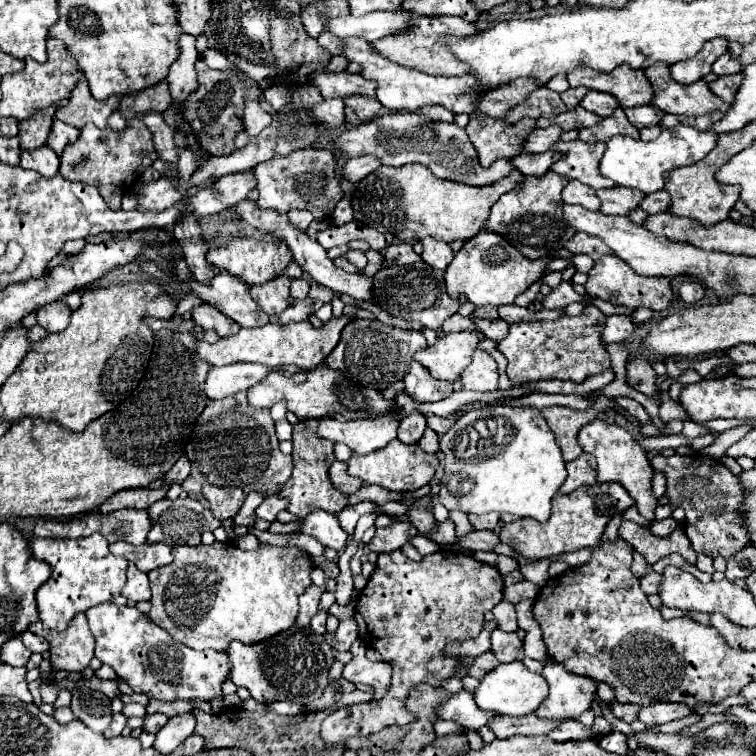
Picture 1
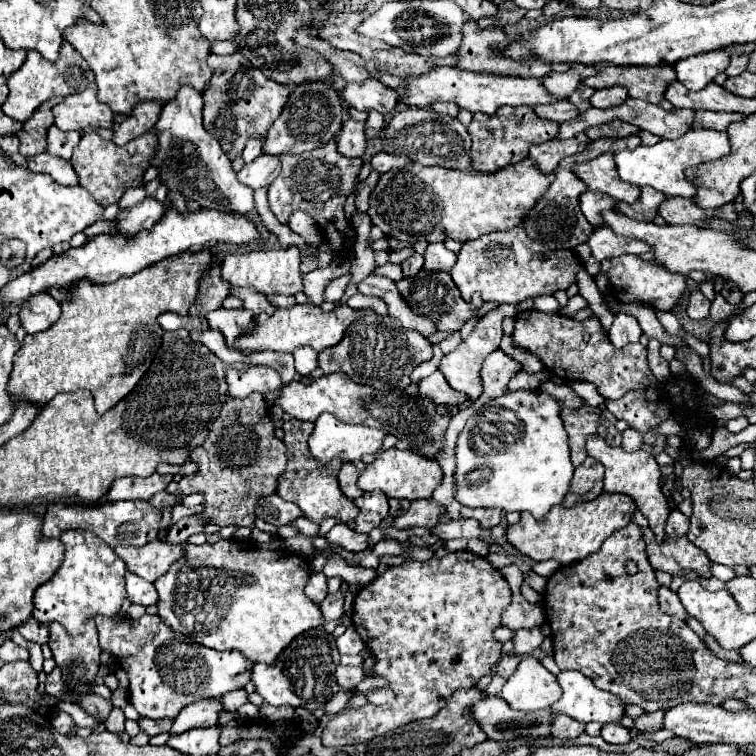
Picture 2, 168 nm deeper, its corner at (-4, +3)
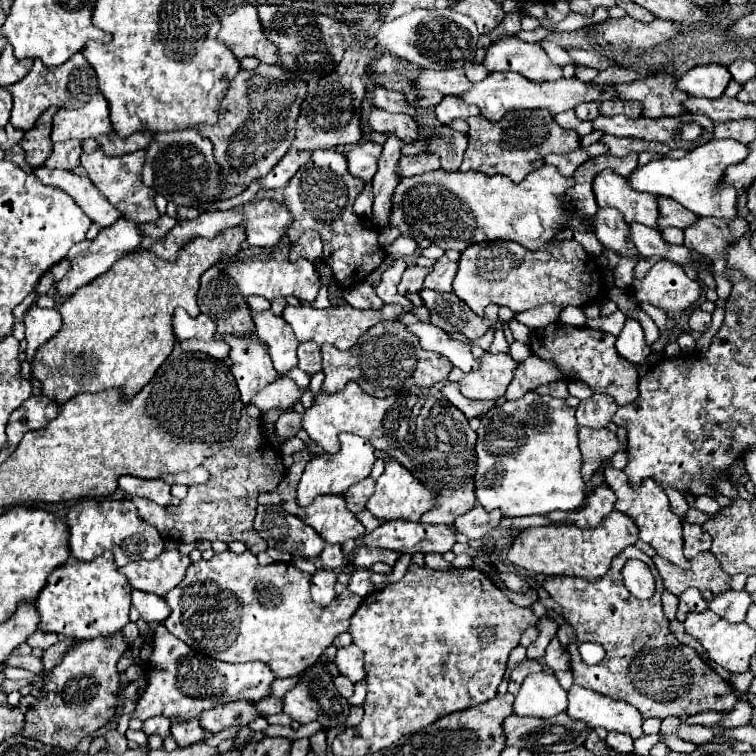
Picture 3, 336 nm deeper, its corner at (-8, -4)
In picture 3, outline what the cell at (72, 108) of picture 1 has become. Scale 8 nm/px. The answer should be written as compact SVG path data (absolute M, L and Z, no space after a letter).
M95 94L85 106L75 110L59 110L53 116L53 142L65 142L71 138L97 138L101 134L111 132L109 120L109 104L101 94Z

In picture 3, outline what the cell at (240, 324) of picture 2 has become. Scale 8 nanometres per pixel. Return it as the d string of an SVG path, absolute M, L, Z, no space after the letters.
M225 336L225 342L231 346L231 354L229 354L233 360L231 372L237 380L241 402L247 406L251 396L255 396L255 392L275 382L277 372L271 364L265 346L259 340Z

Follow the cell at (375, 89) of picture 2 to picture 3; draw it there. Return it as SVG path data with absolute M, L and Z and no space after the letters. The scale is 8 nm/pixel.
M375 108L369 116L369 124L375 132L393 134L393 136L397 136L399 140L403 140L407 144L415 144L419 140L417 124L407 114L389 114L381 108Z

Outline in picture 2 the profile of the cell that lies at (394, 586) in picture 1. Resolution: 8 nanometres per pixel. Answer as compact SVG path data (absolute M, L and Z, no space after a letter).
M455 551L429 561L405 561L399 567L387 567L387 571L383 571L373 583L365 585L357 593L351 619L363 643L375 657L375 671L389 681L395 697L381 707L368 702L359 709L345 709L331 717L321 735L323 745L357 745L411 721L433 717L453 691L461 687L469 689L479 677L493 675L493 667L501 657L501 643L493 639L493 629L501 625L501 611L509 603L509 583L503 579L499 569L495 569L485 557L479 557L471 551Z

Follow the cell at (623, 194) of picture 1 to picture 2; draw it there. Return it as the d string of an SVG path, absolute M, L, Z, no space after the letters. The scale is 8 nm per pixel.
M643 187L641 195L635 203L615 201L615 209L619 209L621 213L625 213L637 221L653 221L653 217L657 215L657 207L661 205L663 199L665 199L663 193L659 193L651 187Z

